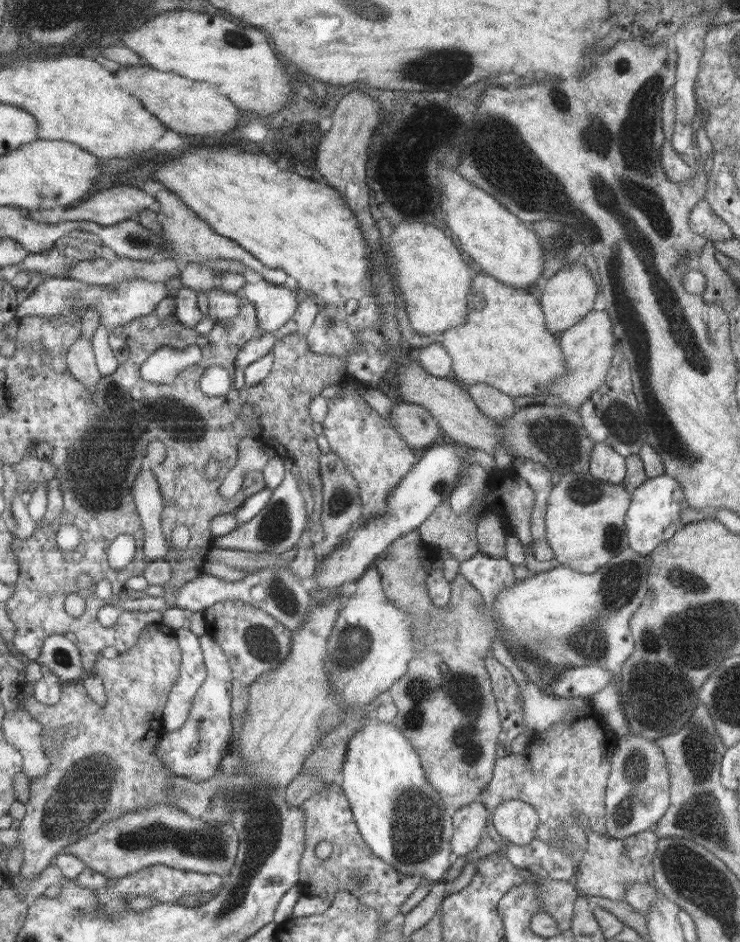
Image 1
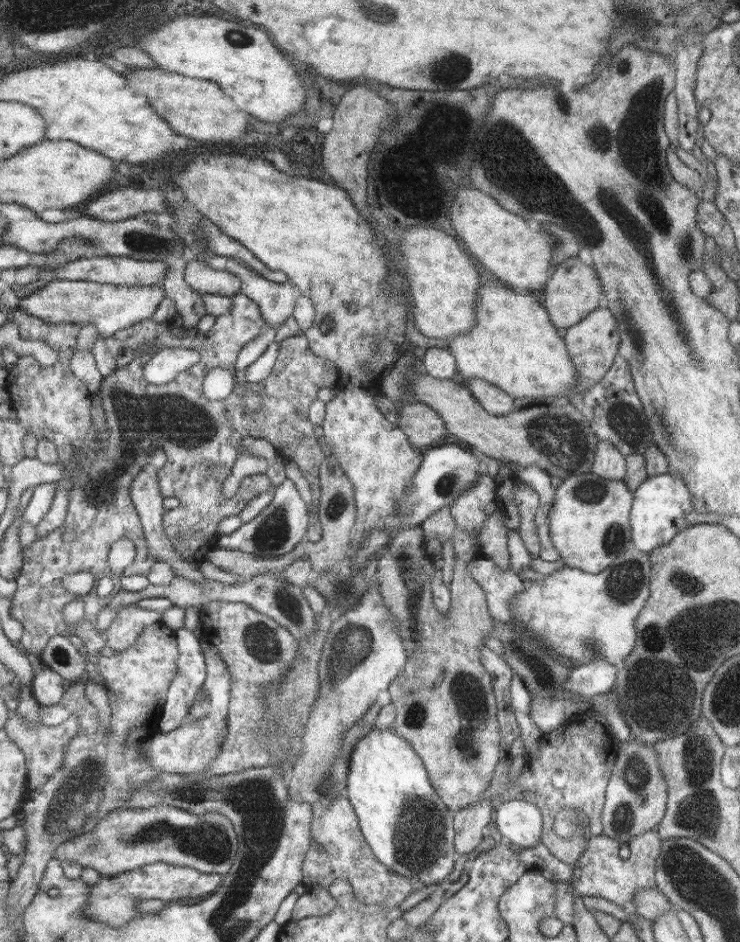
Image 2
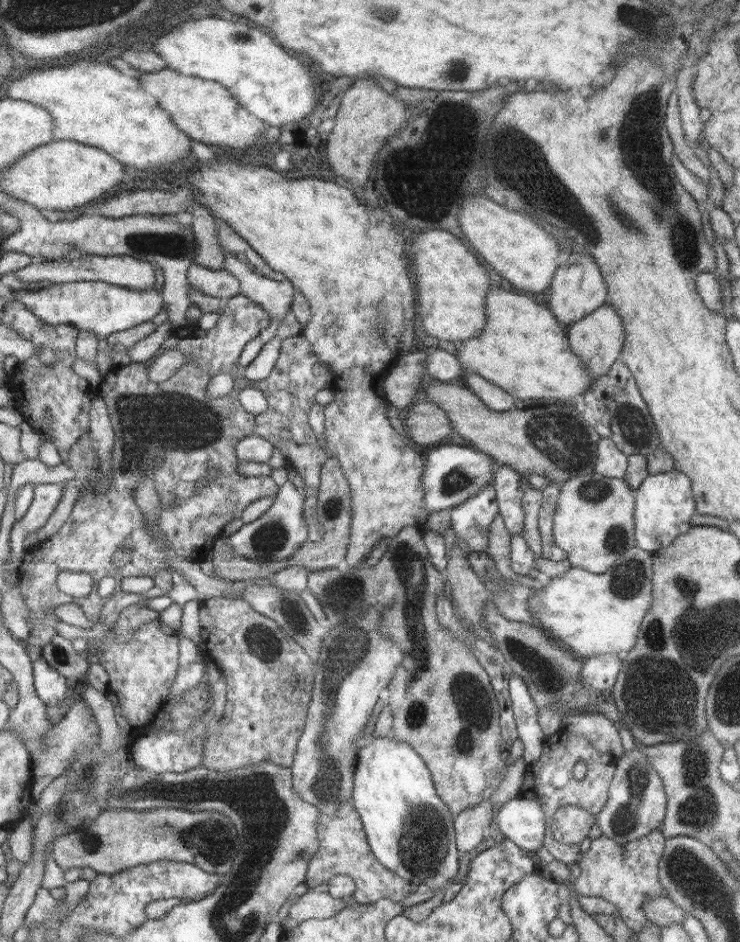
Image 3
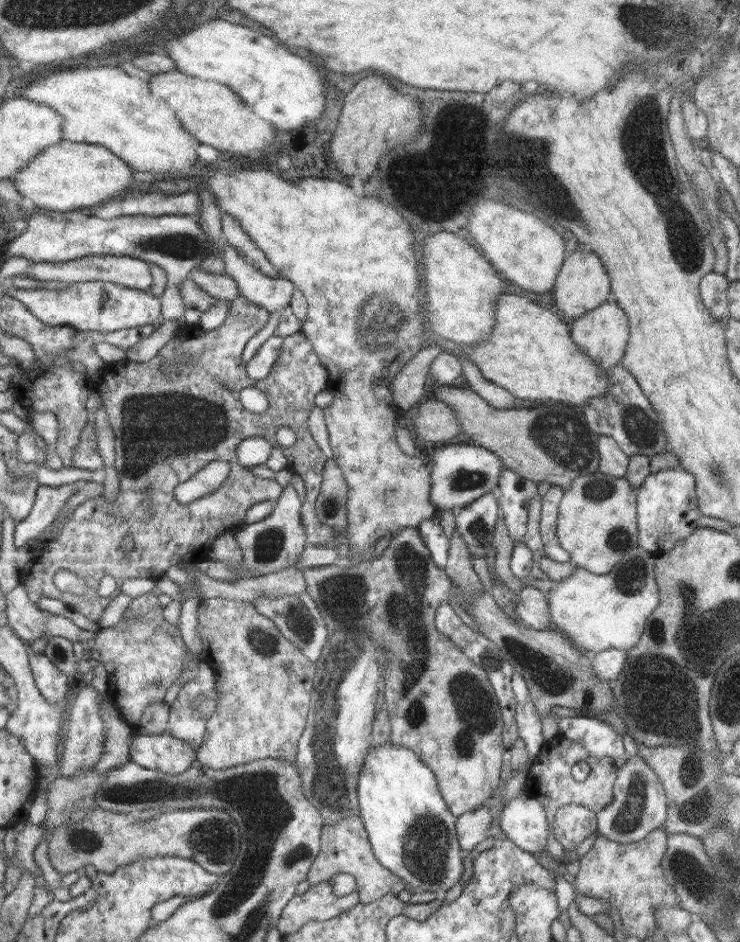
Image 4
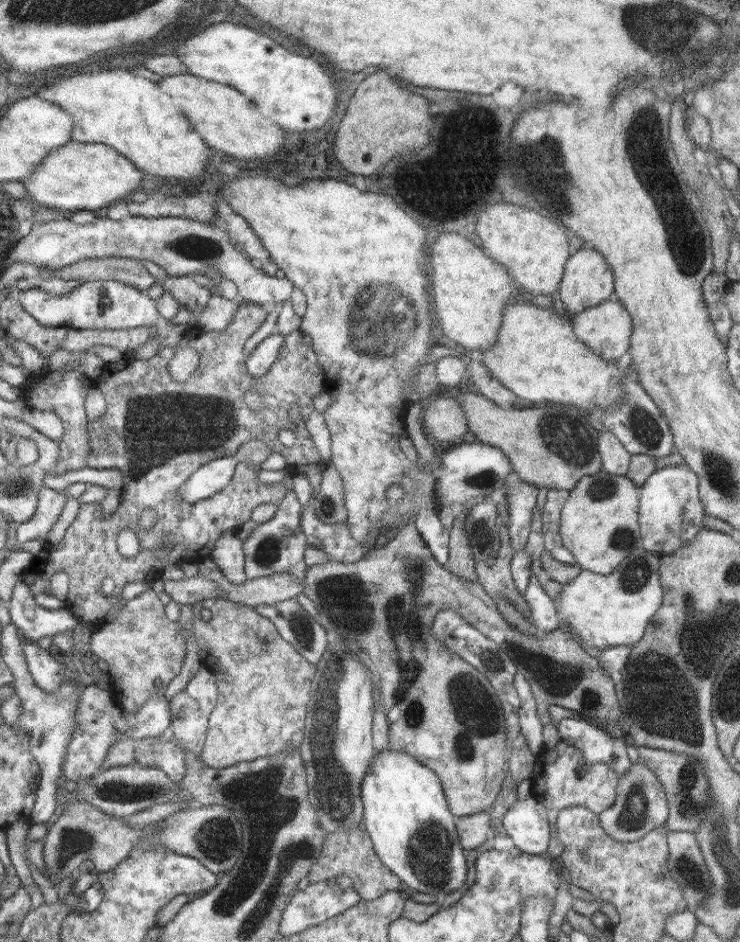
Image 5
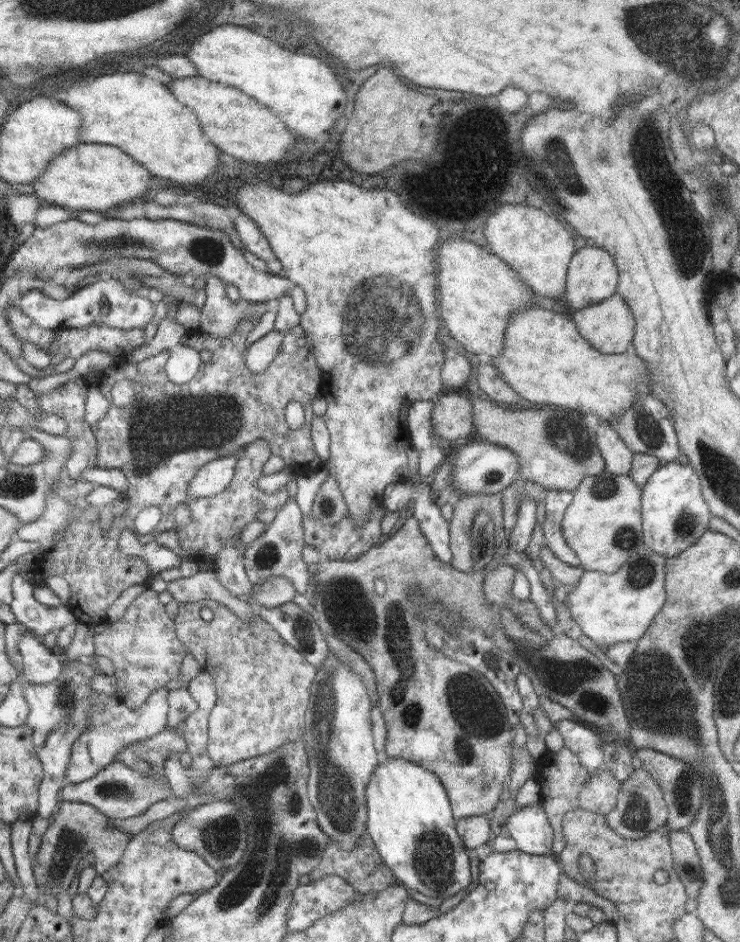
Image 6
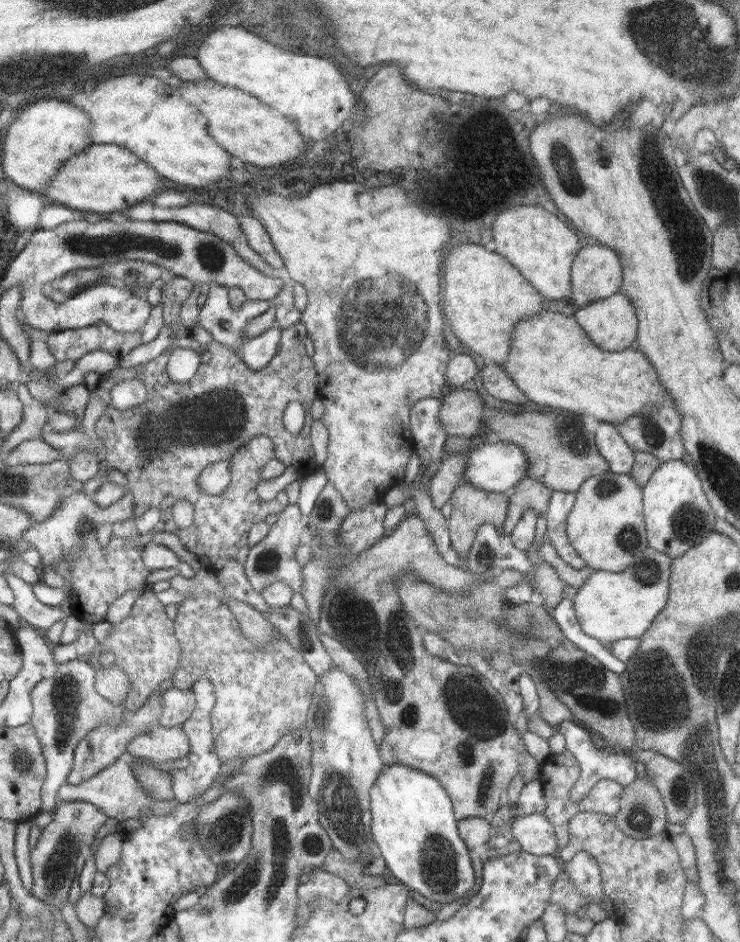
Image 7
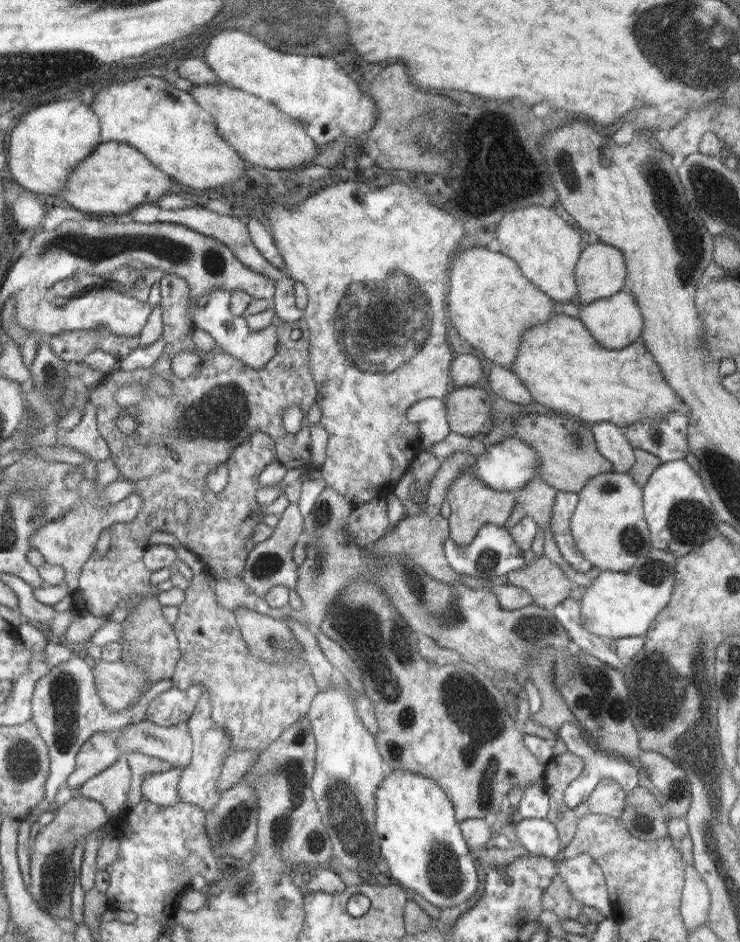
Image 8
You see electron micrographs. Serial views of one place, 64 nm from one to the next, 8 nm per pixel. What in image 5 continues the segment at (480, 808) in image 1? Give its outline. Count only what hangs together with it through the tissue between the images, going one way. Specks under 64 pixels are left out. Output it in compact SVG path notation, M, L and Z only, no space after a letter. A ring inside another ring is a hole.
M477 812L477 814L469 814L469 816L461 816L457 820L457 832L461 838L461 846L465 850L475 850L479 848L479 844L485 844L487 840L495 838L493 830L491 830L491 816L489 812Z

